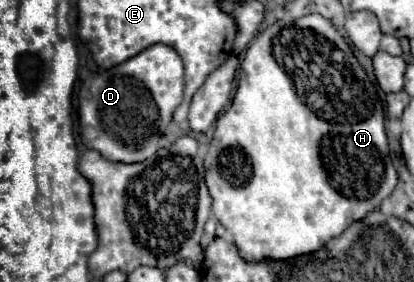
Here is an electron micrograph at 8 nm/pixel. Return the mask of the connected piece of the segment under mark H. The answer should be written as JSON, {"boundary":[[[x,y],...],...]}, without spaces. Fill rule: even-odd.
{"boundary":[[[327,18],[305,20],[305,28],[313,28],[313,32],[295,28],[293,22],[281,28],[281,22],[277,22],[263,30],[247,48],[233,104],[217,120],[205,156],[205,182],[213,196],[213,216],[231,232],[233,244],[237,244],[239,256],[247,264],[257,264],[257,260],[289,260],[325,248],[349,224],[363,220],[379,208],[397,184],[383,126],[383,106],[375,86]],[[287,28],[295,30],[295,34],[285,38],[285,64],[281,66],[293,68],[293,80],[273,58],[273,52],[277,52],[273,38],[277,38],[277,32],[281,36]]]}

